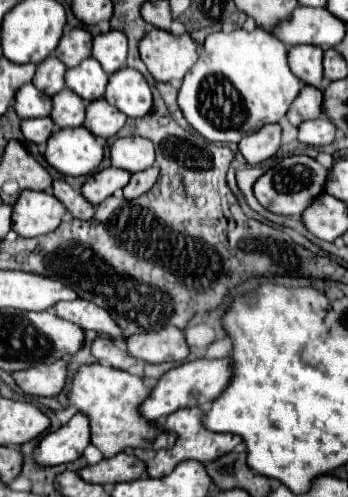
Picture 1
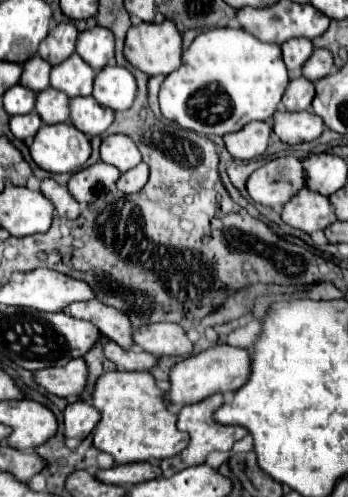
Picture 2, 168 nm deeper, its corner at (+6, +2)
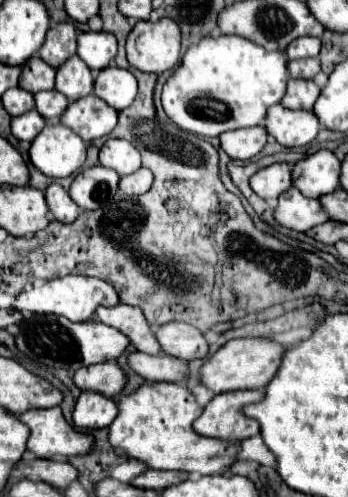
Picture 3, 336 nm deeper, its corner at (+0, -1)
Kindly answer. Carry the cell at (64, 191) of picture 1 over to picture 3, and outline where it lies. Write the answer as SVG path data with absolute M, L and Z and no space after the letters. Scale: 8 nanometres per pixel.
M52 183L48 189L46 189L46 203L52 211L52 215L60 221L60 223L74 223L78 219L78 205L70 199L68 191L64 191L62 185L58 183Z

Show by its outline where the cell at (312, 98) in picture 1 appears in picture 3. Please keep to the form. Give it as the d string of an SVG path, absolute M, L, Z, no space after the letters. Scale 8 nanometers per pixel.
M290 79L282 105L288 109L312 109L318 95L320 95L320 89L314 85L314 81Z

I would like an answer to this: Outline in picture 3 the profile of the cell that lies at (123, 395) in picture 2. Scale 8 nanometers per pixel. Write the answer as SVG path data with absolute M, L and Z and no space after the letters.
M158 381L158 383L142 383L136 391L118 399L118 417L108 427L108 439L114 449L122 449L130 459L142 461L148 469L174 469L186 471L190 475L216 475L228 471L238 451L238 443L222 443L216 439L200 437L192 429L192 421L202 413L202 407L194 401L192 393L178 383Z

